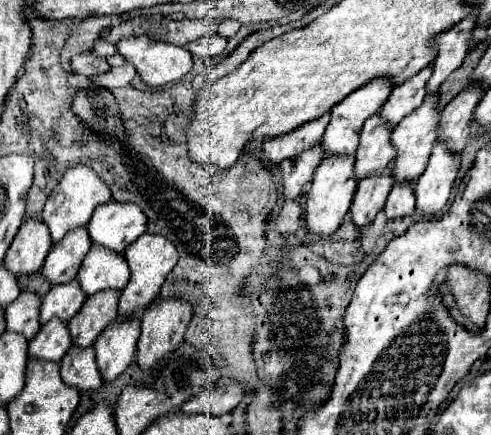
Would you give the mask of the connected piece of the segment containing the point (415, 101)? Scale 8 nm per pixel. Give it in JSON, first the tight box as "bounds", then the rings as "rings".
{"bounds":[380,65,432,125],"rings":[[[428,65],[422,71],[418,71],[412,79],[406,79],[404,83],[396,85],[392,95],[384,103],[380,115],[392,125],[400,123],[400,119],[404,119],[404,115],[412,113],[412,109],[416,109],[422,103],[422,99],[426,97],[424,87],[430,77],[432,77],[432,67]]]}

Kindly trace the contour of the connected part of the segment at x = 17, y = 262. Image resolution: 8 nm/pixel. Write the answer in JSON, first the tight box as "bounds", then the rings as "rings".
{"bounds":[4,217,52,275],"rings":[[[28,217],[16,233],[16,239],[4,257],[4,263],[16,275],[36,273],[42,269],[50,247],[52,239],[48,227],[42,223],[42,219]]]}

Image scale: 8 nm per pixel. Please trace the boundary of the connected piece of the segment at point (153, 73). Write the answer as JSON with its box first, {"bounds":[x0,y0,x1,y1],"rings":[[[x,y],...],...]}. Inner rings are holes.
{"bounds":[116,37,192,87],"rings":[[[152,37],[120,39],[116,47],[150,87],[178,81],[192,69],[192,55],[186,47],[154,41]]]}

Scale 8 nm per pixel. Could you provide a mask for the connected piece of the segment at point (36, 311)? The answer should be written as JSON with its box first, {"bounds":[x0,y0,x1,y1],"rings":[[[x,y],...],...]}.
{"bounds":[6,291,40,339],"rings":[[[22,291],[6,309],[6,331],[22,333],[26,339],[32,339],[40,329],[40,297],[30,291]]]}

